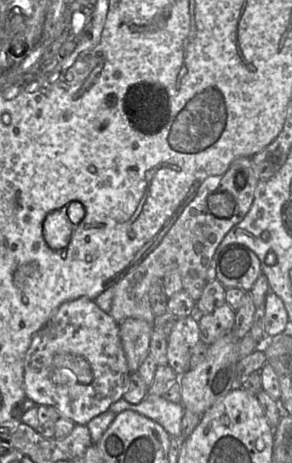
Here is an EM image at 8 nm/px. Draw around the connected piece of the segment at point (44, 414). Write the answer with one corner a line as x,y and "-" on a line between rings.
36,405
23,411
16,420
29,425
44,437
55,440
66,437
76,426
53,406

